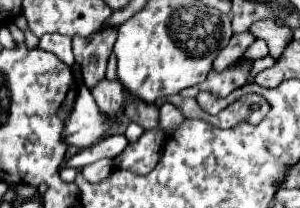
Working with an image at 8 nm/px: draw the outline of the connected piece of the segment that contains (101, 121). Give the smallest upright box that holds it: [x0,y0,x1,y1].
[63,86,115,148]

